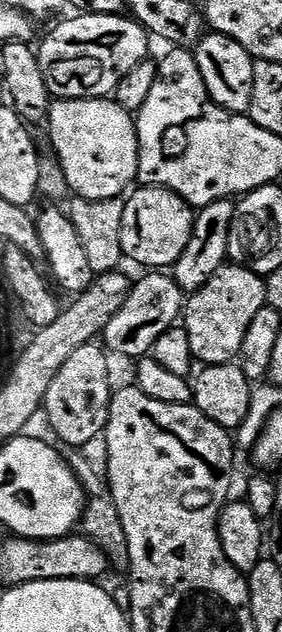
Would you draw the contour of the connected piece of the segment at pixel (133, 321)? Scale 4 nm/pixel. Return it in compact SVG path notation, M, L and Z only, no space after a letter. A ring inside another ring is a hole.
M145 273L141 280L134 282L129 288L127 301L123 301L123 309L111 317L107 329L103 332L103 343L114 356L122 355L125 359L140 361L150 354L159 341L159 336L167 333L182 318L183 292L169 273Z

